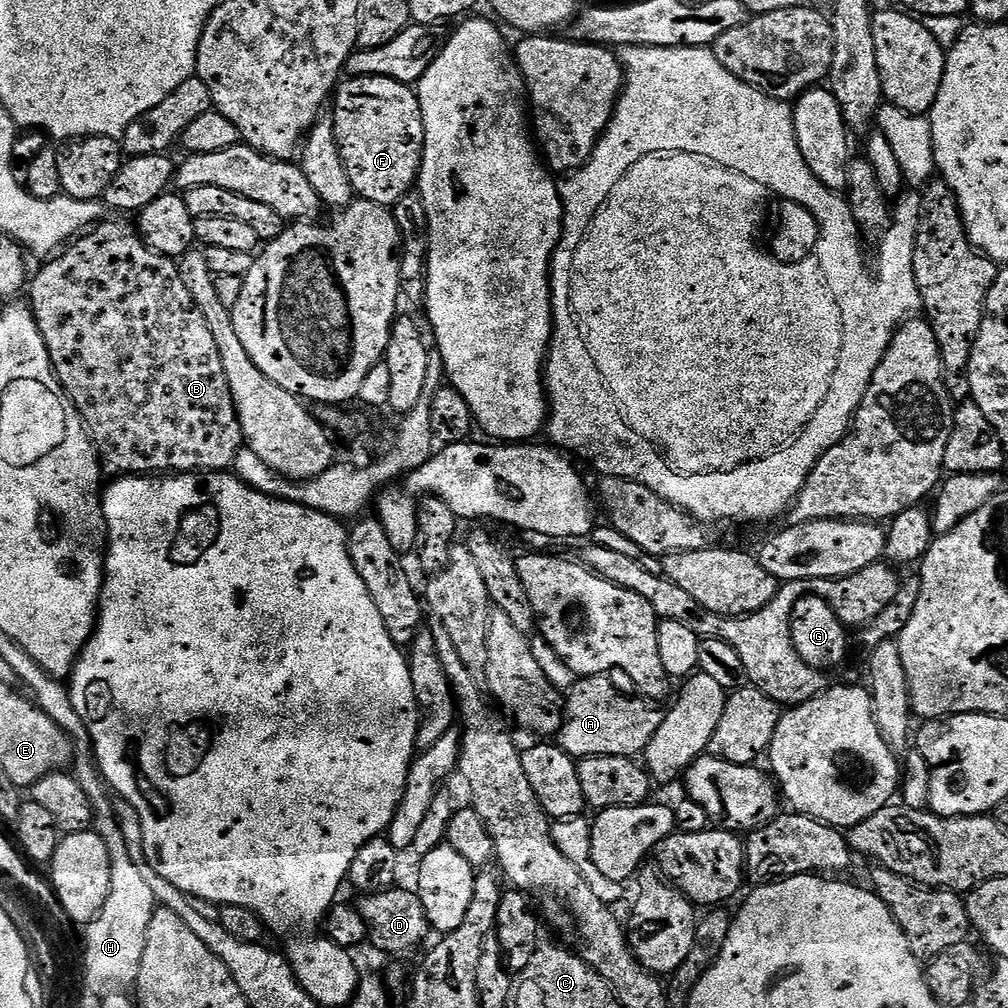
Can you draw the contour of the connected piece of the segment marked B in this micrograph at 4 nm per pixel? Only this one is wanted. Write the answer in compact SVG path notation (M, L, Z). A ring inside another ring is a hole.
M105 218L100 221L99 224L87 229L83 234L76 237L75 240L71 241L59 254L51 257L43 265L44 268L36 277L31 277L30 280L30 292L32 288L32 300L30 299L30 307L32 310L32 316L36 319L36 325L38 330L42 334L42 338L46 342L46 350L50 354L50 362L52 368L56 371L57 378L60 379L60 385L63 386L64 391L67 392L68 396L74 402L74 406L80 411L81 416L84 417L85 424L92 426L97 420L104 428L91 429L90 435L92 443L96 445L96 451L102 457L103 463L108 464L116 471L116 474L179 474L182 472L222 472L231 469L236 463L236 451L240 448L245 447L245 438L242 430L242 426L239 424L239 416L236 413L236 406L234 398L231 396L230 382L226 376L226 370L222 364L222 354L218 354L218 342L214 342L214 334L210 334L210 326L206 326L206 318L196 309L196 303L192 300L190 290L186 286L186 282L182 282L180 277L180 266L179 263L171 256L163 256L161 252L156 252L146 241L144 241L139 231L135 227L132 228L127 224L127 219L124 218ZM216 420L220 420L220 428L212 428L216 424Z

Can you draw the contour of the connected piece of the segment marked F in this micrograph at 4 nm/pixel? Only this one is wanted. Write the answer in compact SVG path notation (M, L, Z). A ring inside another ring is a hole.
M354 76L337 87L334 104L335 100L336 110L330 119L357 197L379 204L381 209L391 209L407 192L417 187L420 178L420 164L424 160L424 123L419 95L409 85L394 78Z

